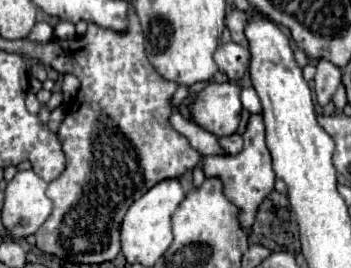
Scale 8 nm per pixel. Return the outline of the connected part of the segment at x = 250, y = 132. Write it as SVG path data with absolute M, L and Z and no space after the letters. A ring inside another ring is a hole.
M254 114L248 122L248 128L244 132L244 150L240 154L236 154L234 158L218 158L218 156L206 156L204 158L204 174L206 178L218 178L224 186L224 196L238 206L238 220L240 220L240 228L242 230L250 230L252 222L256 218L258 206L262 204L262 200L274 190L274 180L276 174L272 170L272 156L270 150L266 146L266 138L264 138L264 122L260 114Z

